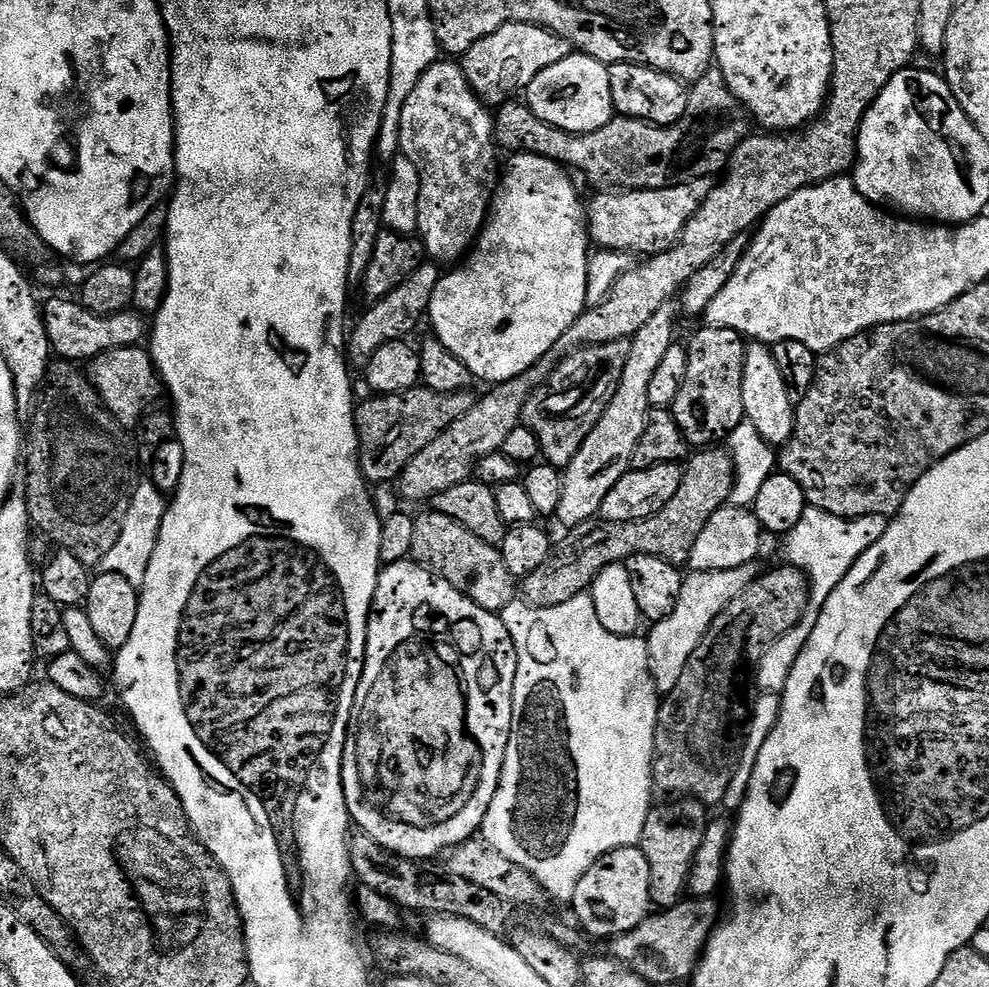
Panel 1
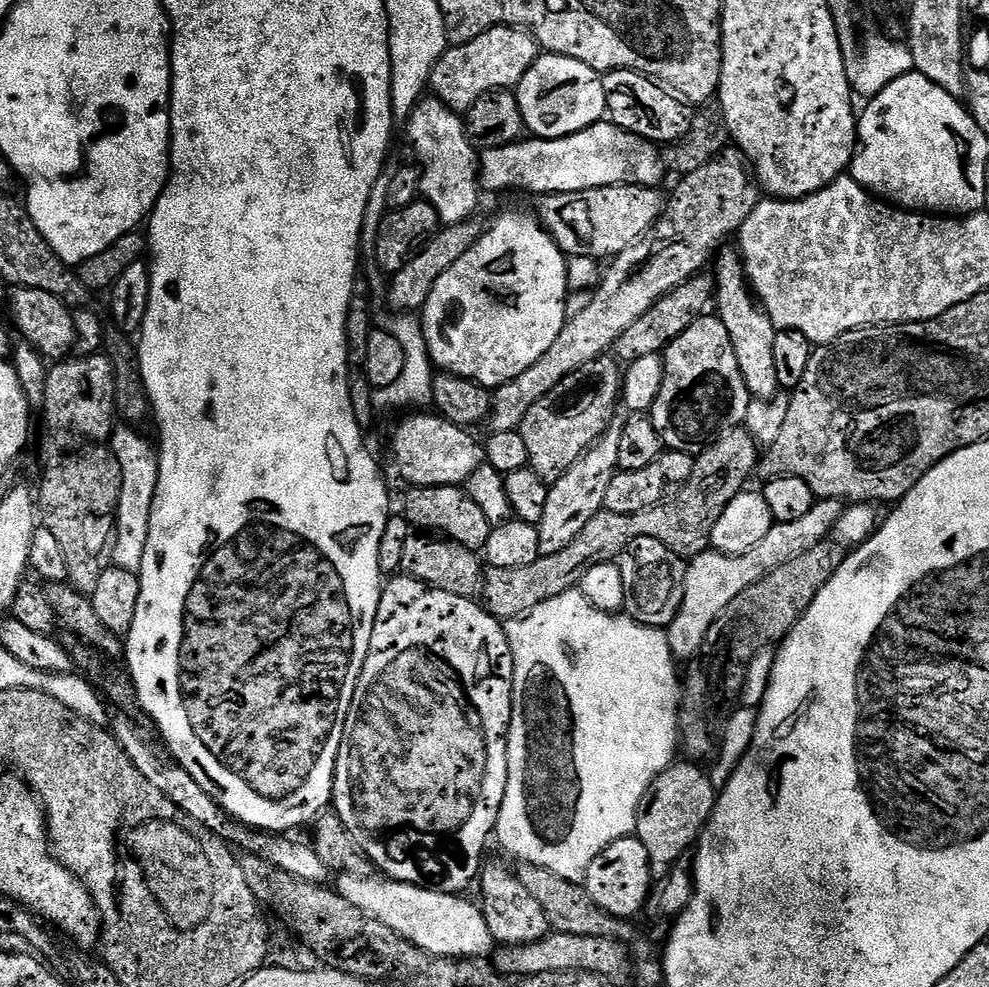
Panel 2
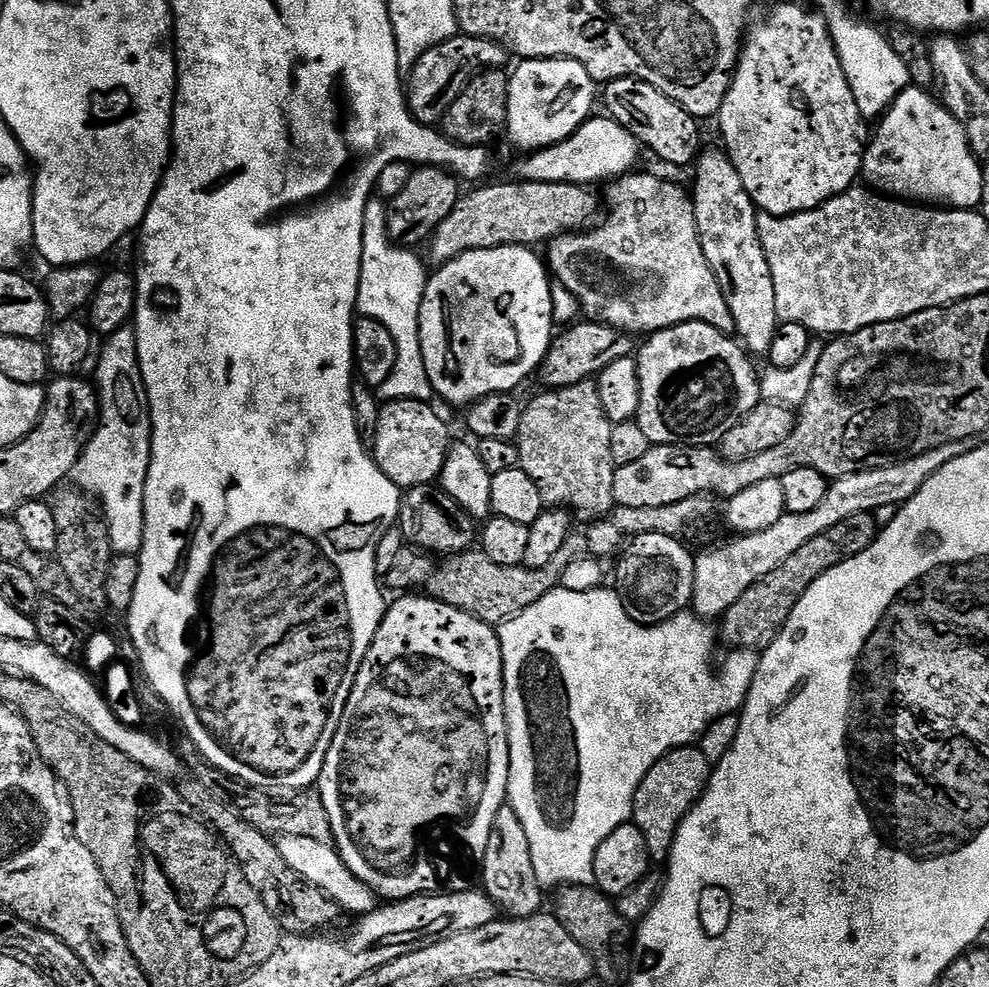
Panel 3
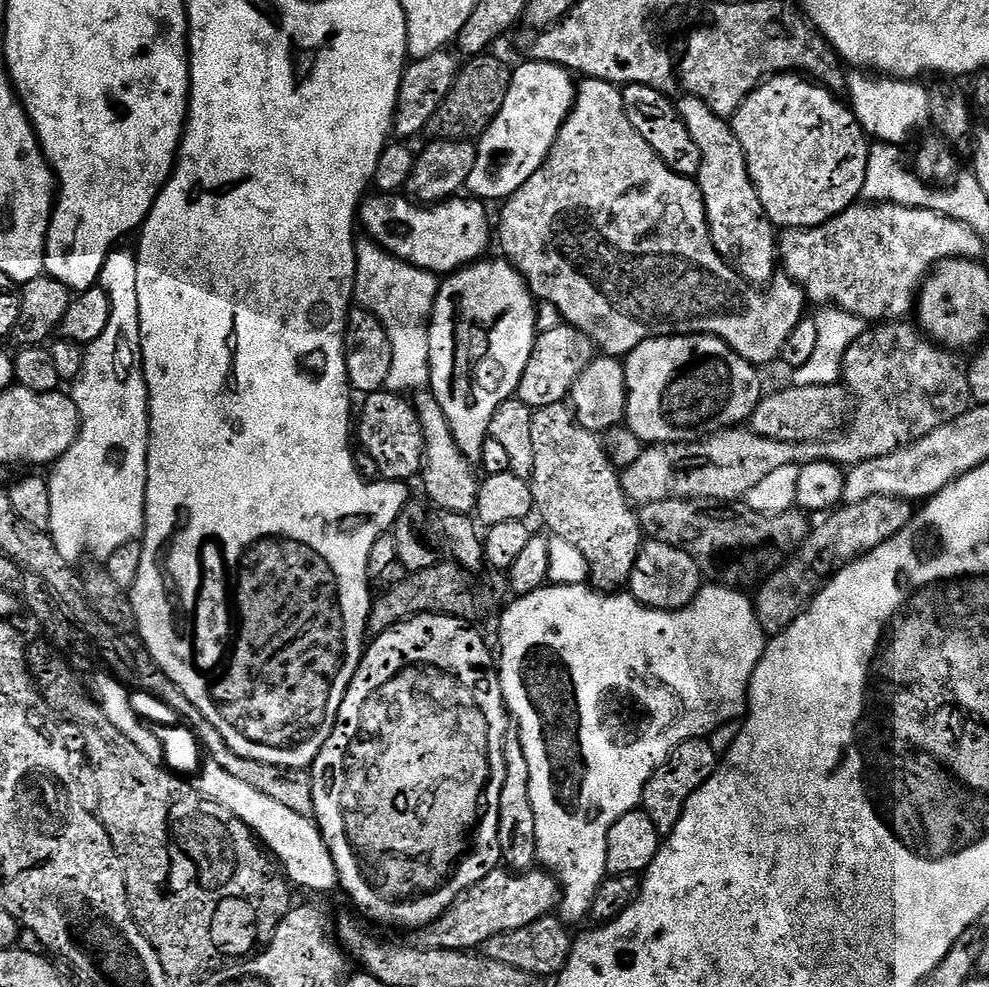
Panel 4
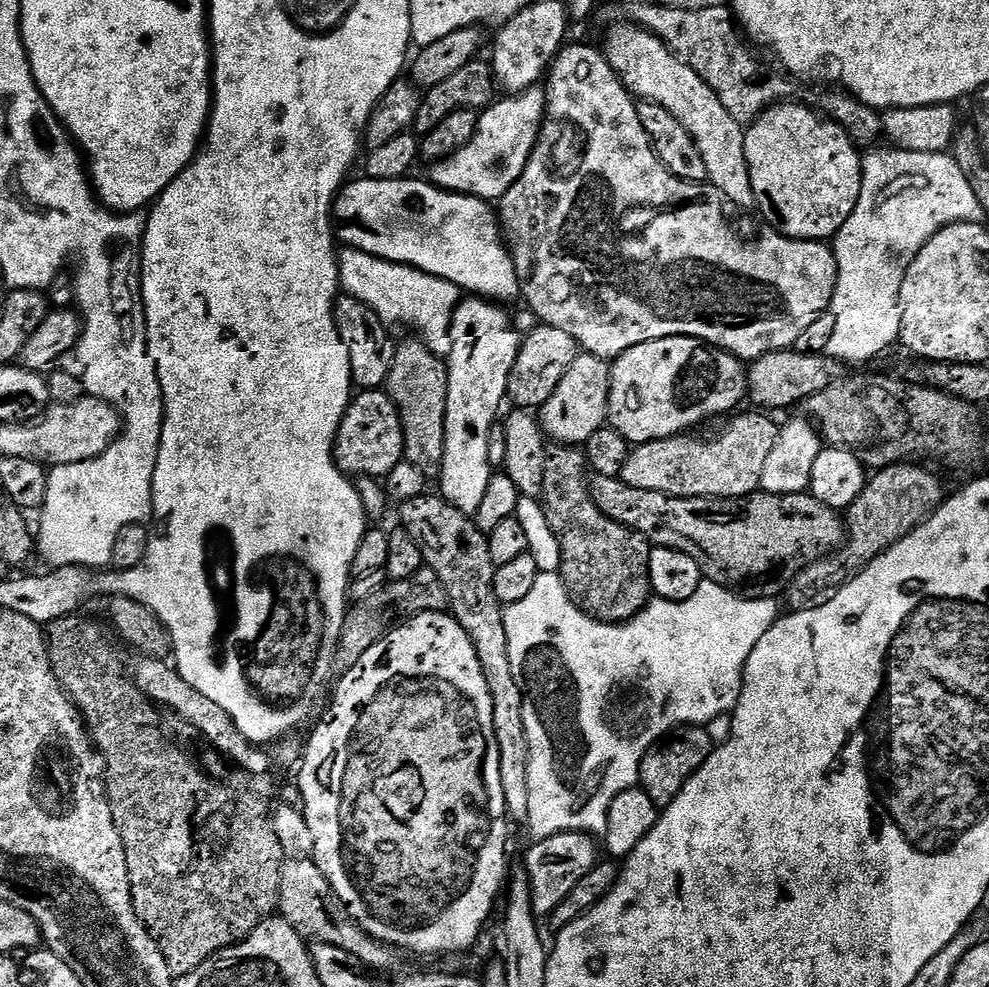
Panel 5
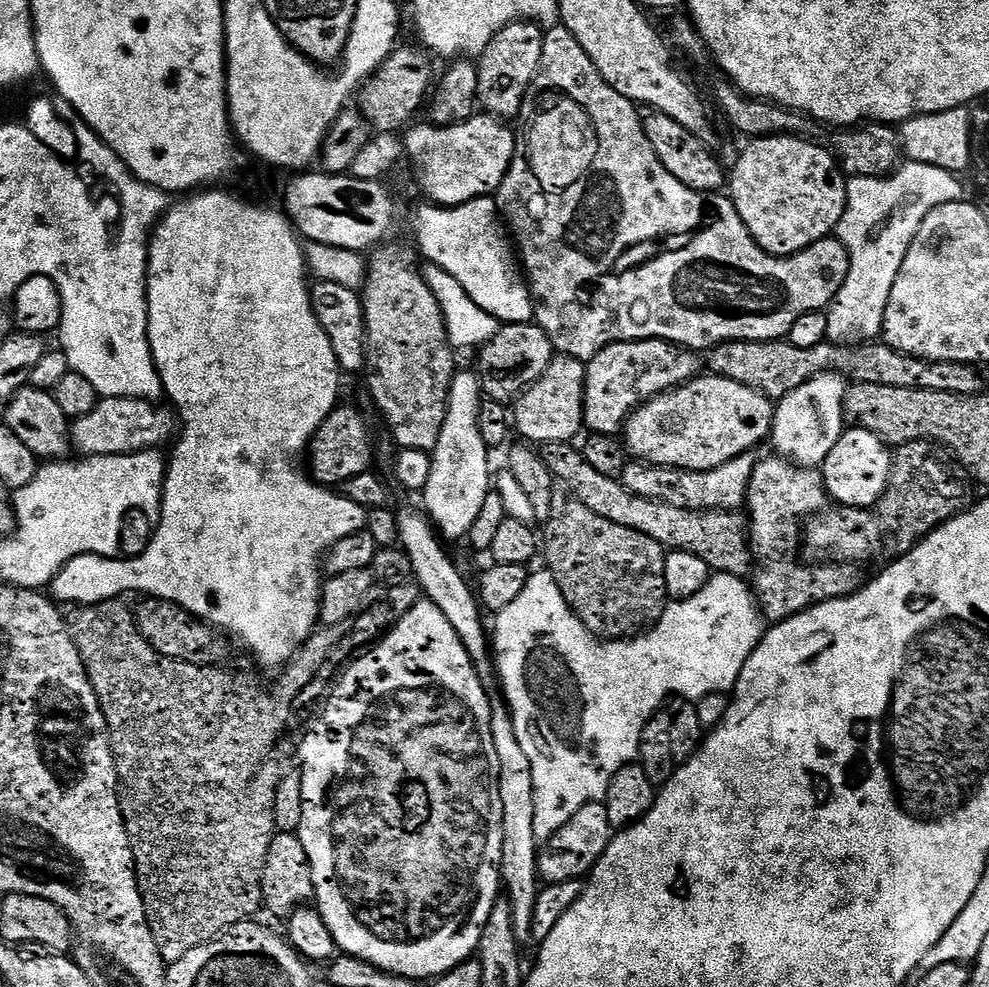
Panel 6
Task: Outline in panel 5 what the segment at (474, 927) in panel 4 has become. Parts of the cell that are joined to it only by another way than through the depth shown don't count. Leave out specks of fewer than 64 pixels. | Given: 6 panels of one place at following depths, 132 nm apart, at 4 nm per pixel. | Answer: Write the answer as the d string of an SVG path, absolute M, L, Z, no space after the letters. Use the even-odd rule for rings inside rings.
M559 832L531 845L533 848L525 854L524 864L528 867L526 875L532 887L532 911L537 917L551 917L558 902L562 902L562 898L566 898L576 883L586 878L586 874L590 874L590 870L598 863L598 844L592 840L595 839L586 832Z

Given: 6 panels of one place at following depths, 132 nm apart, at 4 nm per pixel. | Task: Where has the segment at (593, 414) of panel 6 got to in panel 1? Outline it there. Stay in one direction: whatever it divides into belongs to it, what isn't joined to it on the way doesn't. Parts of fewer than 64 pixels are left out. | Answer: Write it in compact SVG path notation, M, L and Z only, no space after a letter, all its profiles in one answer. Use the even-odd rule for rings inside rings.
M704 326L692 341L687 341L686 347L686 378L670 411L689 445L716 446L727 441L741 420L745 419L742 406L742 370L746 340L739 332L729 328Z

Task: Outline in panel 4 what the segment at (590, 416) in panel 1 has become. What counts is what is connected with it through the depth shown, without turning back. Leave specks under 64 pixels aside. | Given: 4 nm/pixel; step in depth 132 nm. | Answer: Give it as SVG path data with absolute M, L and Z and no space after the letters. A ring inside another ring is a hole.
M567 403L555 404L554 406L542 406L535 409L532 414L532 425L530 426L530 439L534 445L534 470L532 471L531 486L532 486L532 503L535 511L540 512L540 516L544 519L544 524L551 535L558 538L566 538L566 542L571 542L579 552L582 558L586 558L588 563L588 579L591 587L605 593L612 594L617 590L623 589L627 585L630 574L634 570L634 562L640 553L640 545L642 543L642 533L640 531L640 518L634 511L633 505L630 503L628 495L622 490L620 485L620 472L612 467L610 458L604 452L604 445L601 437L595 432L586 430L582 425L576 423L576 413L572 411Z

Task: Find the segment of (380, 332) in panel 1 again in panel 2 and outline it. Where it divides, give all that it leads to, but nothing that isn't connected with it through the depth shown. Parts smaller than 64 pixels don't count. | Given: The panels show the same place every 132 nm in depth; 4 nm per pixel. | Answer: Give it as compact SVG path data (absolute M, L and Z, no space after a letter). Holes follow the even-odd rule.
M476 218L464 220L461 224L450 224L437 231L425 248L412 256L402 270L395 272L391 277L392 285L388 288L388 304L393 313L416 314L423 309L424 303L430 298L430 290L434 290L434 282L438 282L438 278L442 278L442 274L446 274L446 270L450 270L450 266L454 266L454 262L466 254L466 250L480 241L482 227L478 221Z

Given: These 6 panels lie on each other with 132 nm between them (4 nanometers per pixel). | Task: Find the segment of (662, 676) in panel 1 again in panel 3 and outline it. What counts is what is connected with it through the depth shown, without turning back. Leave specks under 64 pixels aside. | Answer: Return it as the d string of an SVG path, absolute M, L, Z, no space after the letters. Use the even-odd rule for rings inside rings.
M955 440L953 444L943 444L921 456L909 456L895 464L887 464L885 468L871 468L865 472L855 472L849 476L833 479L826 490L826 498L822 503L814 506L814 510L807 514L794 514L785 512L774 526L761 532L750 532L737 535L736 540L724 544L721 548L712 548L701 556L695 557L694 590L692 591L691 611L695 615L709 621L723 617L724 613L754 586L770 570L778 570L790 554L794 554L800 547L806 546L810 538L818 538L818 534L826 534L830 526L838 526L838 522L846 522L854 514L863 512L875 513L876 508L899 506L919 490L920 487L946 462L958 458L963 452L969 451L970 444L966 440Z

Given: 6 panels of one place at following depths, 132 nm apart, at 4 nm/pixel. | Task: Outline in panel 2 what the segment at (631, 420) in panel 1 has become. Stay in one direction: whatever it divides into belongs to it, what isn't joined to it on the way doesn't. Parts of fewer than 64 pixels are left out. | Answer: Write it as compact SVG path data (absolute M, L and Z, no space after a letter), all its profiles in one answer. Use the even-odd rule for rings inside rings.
M613 419L600 439L589 448L588 452L562 474L556 483L551 485L546 498L546 510L542 514L542 522L538 526L538 542L540 555L558 554L558 550L570 546L578 533L586 527L586 522L594 518L604 508L606 486L615 478L618 471L618 445L622 438L623 419Z

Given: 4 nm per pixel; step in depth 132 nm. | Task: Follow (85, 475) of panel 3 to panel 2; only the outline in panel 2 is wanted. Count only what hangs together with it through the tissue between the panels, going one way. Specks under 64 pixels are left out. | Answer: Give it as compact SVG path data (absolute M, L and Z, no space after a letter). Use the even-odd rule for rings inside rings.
M117 427L110 437L112 453L122 466L122 494L116 511L116 541L112 547L112 564L122 570L139 573L142 566L142 554L146 554L146 538L150 534L150 510L158 486L160 461L157 449L144 436L135 432L135 427Z

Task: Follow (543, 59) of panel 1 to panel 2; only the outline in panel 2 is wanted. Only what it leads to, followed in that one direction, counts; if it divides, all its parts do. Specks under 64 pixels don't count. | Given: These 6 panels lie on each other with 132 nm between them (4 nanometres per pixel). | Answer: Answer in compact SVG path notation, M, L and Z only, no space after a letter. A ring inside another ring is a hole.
M507 26L491 28L482 34L478 34L478 38L474 38L470 42L449 46L444 51L442 58L438 58L438 62L432 71L430 92L431 95L437 96L443 104L450 106L450 110L466 114L470 110L470 106L474 106L474 102L478 102L478 98L482 98L482 94L512 90L519 86L522 78L537 59L538 45L531 32L523 28Z

